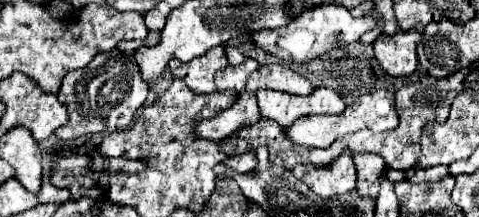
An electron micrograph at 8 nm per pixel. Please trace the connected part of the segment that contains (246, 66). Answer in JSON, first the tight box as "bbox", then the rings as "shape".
{"bbox":[216,59,260,93],"shape":[[[246,59],[240,65],[228,65],[226,69],[216,73],[216,89],[224,91],[224,89],[236,89],[238,93],[242,93],[246,89],[246,79],[252,71],[256,71],[260,67],[260,63],[256,59]]]}

